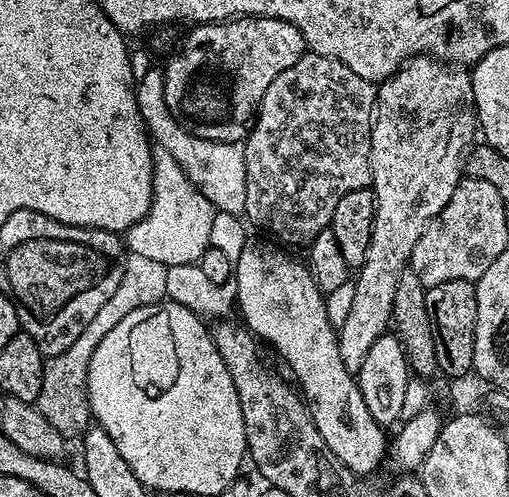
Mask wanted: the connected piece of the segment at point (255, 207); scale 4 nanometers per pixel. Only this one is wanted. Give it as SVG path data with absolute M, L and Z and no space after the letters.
M306 51L305 55L299 58L299 62L295 62L295 66L283 70L283 74L279 74L279 78L275 78L275 82L271 82L271 86L267 86L261 104L257 108L256 117L250 127L249 135L243 141L245 169L247 170L247 202L245 203L244 215L249 216L250 221L248 220L248 223L250 225L253 223L257 228L266 228L274 236L274 238L272 237L274 241L282 240L282 242L277 241L282 245L302 244L302 246L308 246L312 244L320 232L326 231L332 225L335 206L339 206L339 198L343 198L343 194L347 194L351 190L370 187L369 155L371 154L373 113L376 107L377 88L374 81L359 78L359 74L355 74L355 70L343 66L343 62L330 56L320 56L317 52Z

